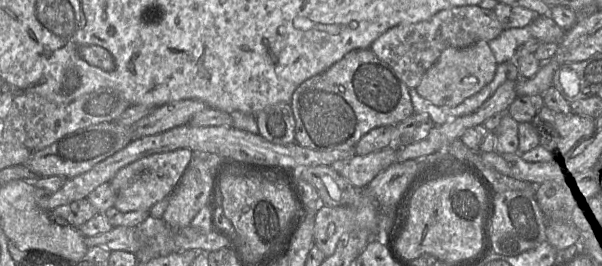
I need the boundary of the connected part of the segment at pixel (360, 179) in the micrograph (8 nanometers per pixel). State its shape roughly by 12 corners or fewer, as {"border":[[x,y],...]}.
{"border":[[390,147],[338,160],[331,167],[352,185],[365,189],[397,162]]}

